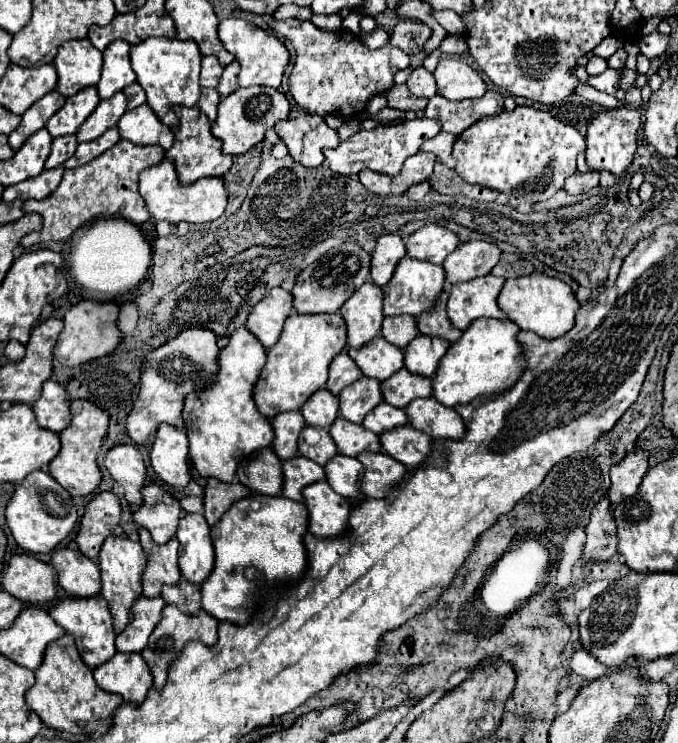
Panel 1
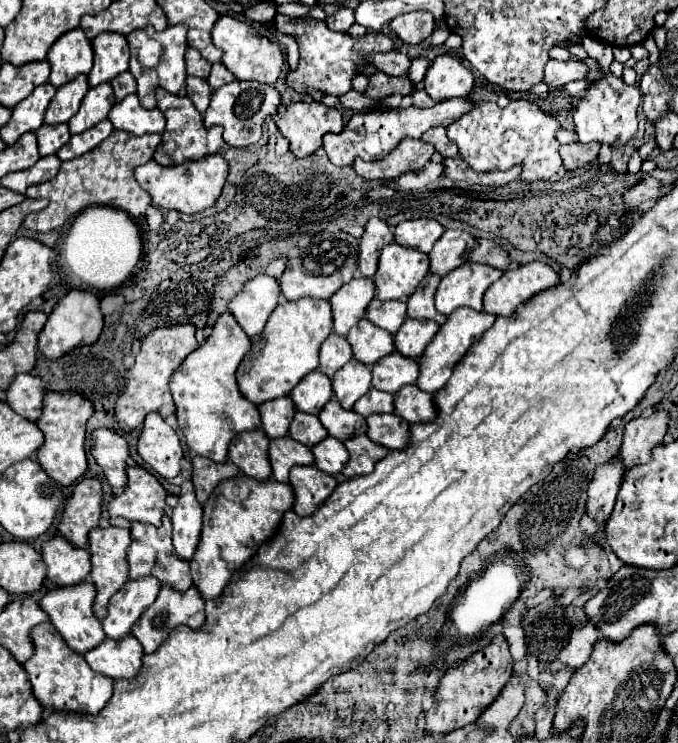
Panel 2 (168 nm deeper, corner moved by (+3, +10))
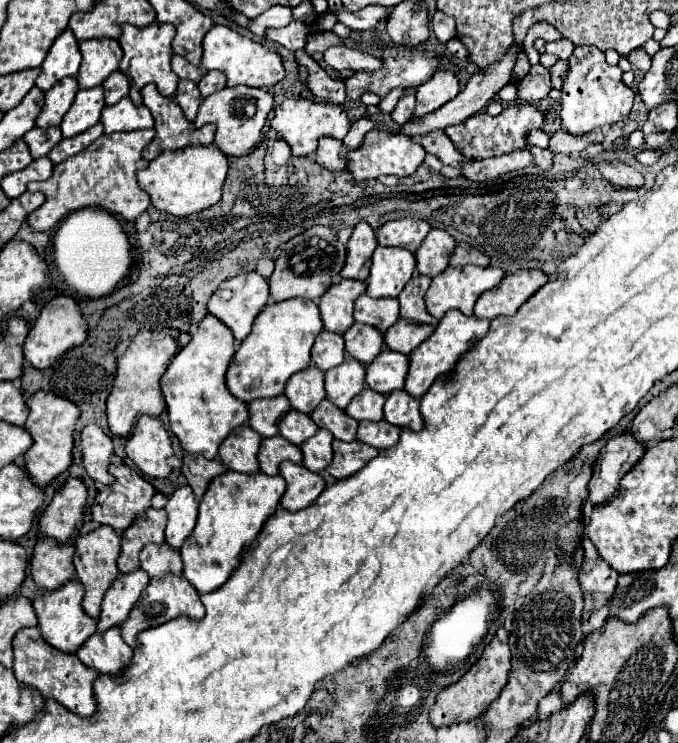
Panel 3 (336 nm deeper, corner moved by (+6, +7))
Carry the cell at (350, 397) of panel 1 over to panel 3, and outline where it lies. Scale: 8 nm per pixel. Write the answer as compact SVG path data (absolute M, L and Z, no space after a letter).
M347 359L339 367L333 367L325 373L327 399L341 409L345 409L351 403L351 399L363 391L363 387L365 367L355 359Z

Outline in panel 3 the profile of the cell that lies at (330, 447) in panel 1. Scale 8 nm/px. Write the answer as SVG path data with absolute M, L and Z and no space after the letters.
M291 409L285 419L279 423L279 435L291 441L293 445L301 445L309 437L313 437L319 431L319 427L313 423L313 419L305 413L299 413Z

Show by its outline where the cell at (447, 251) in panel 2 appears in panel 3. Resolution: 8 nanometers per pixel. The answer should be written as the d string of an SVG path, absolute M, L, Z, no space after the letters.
M431 229L425 241L421 243L419 251L415 253L417 271L427 277L437 277L449 265L449 255L457 241L443 229Z

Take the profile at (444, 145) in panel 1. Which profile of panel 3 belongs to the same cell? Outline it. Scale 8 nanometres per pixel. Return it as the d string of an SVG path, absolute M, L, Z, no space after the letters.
M441 129L431 131L429 135L423 135L419 139L419 143L425 147L427 153L439 157L445 165L457 167L461 161L465 161L465 157L461 157L461 153L455 149L455 145L451 143L451 139Z

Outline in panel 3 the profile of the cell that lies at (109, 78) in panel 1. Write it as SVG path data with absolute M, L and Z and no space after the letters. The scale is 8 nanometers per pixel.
M89 39L79 45L83 63L77 75L81 89L101 85L113 71L119 69L123 51L115 39Z

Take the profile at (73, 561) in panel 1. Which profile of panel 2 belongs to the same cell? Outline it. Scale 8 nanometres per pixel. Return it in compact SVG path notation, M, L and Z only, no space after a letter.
M54 536L42 544L46 578L56 586L80 584L90 574L90 556L64 536Z

